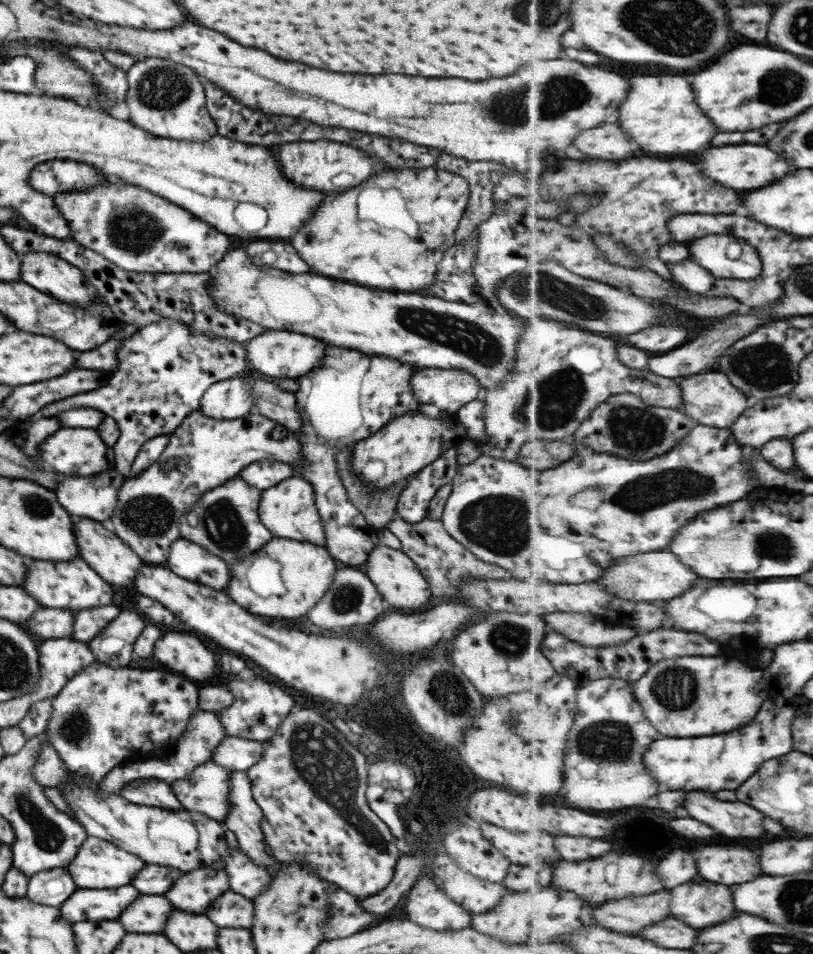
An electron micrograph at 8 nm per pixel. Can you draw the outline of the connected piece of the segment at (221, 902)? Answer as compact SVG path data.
M233 891L220 894L213 906L207 908L205 916L217 924L218 928L251 928L253 922L253 903Z

